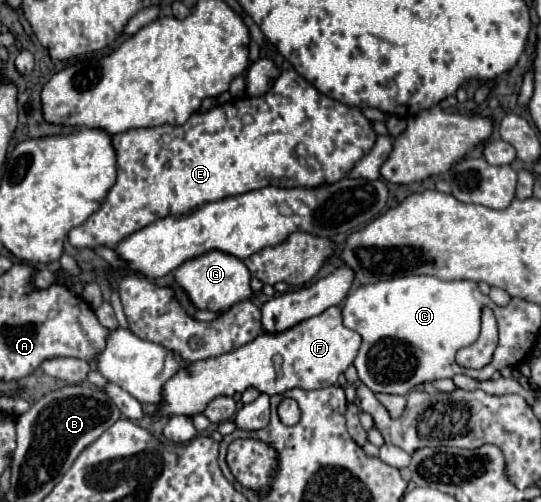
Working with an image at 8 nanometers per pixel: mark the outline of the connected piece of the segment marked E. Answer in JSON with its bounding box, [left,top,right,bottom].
[69,68,375,248]

